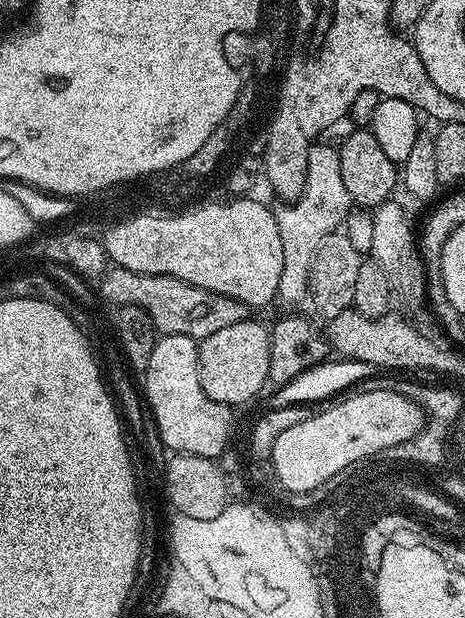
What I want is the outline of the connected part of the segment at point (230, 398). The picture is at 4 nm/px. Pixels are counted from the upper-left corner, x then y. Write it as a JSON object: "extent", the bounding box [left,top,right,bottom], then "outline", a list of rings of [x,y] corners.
{"extent":[198,320,270,408],"outline":[[[249,320],[221,328],[214,336],[203,339],[198,346],[198,373],[202,392],[210,400],[223,402],[229,408],[237,408],[248,402],[268,382],[270,372],[269,327]]]}

